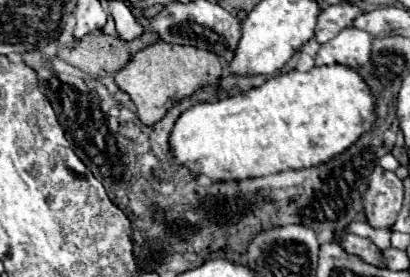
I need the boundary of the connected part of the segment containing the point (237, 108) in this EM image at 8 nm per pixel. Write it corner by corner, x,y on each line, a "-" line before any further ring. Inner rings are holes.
322,65
322,67
312,67
308,73
302,73
302,71
288,71
286,75
278,75
278,77
272,77
268,79
264,85
260,87
254,87
254,89
248,89
236,97
228,97
228,99
222,99
218,103
200,103
200,105
194,105
192,109
184,111
176,125
174,125
174,131
170,135
170,147
172,147
172,153
174,153
174,159
182,165
186,165
190,171
194,167
198,167
198,173
200,175
208,175
212,179
248,179
248,177
262,177
262,175
270,175
270,173
278,173
278,171
286,171
286,169
302,169
302,167
314,167
314,165
320,165
328,159
332,159
334,155
346,151
354,141
358,141
366,131
372,129
376,121
376,99
370,91
370,87
366,85
366,81
362,79
362,75
356,71
356,69
350,69
350,67
344,67
344,65

